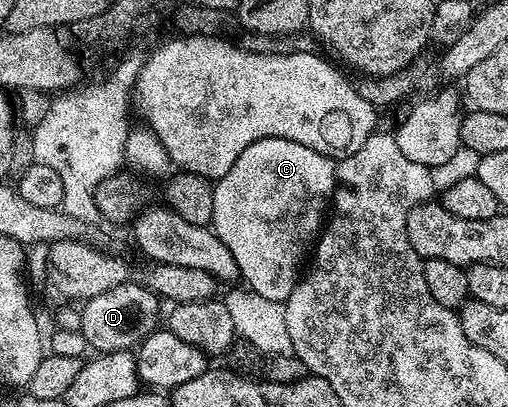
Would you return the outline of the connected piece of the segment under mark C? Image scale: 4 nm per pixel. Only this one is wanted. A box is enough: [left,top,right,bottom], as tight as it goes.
[211,138,337,303]

